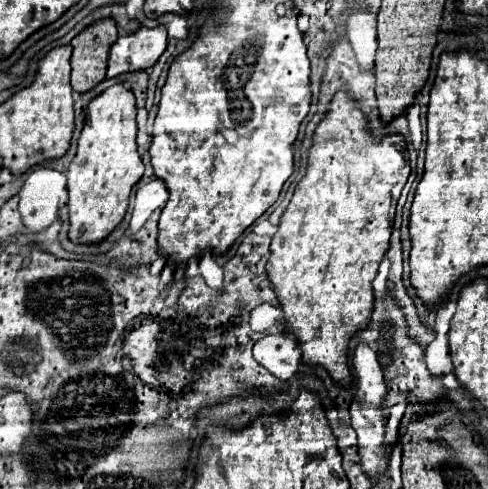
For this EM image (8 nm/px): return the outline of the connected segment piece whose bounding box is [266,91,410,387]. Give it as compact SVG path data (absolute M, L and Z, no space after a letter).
M338 91L330 103L328 117L322 119L314 133L314 143L308 155L308 171L296 185L292 201L280 219L266 265L268 279L284 311L286 329L294 333L302 351L302 361L308 365L322 365L338 387L352 385L348 341L356 331L368 327L370 313L374 309L372 281L390 247L396 203L410 175L402 135L384 137L380 143L376 143L376 137L372 137L366 123L366 115L358 109L356 101L352 101L346 91Z

